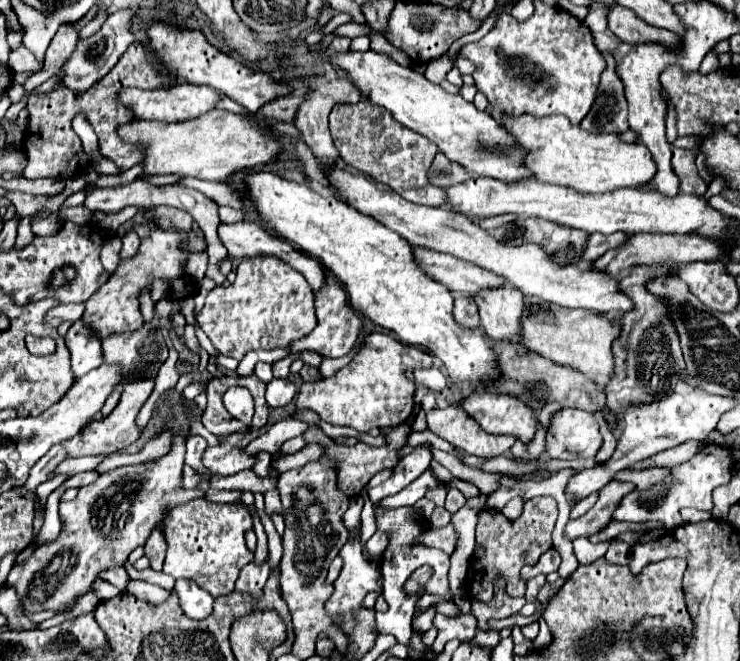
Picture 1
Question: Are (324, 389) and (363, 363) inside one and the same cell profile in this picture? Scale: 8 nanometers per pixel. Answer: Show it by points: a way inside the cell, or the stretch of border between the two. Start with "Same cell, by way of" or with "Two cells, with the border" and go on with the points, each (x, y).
Same cell, by way of (354, 394)

